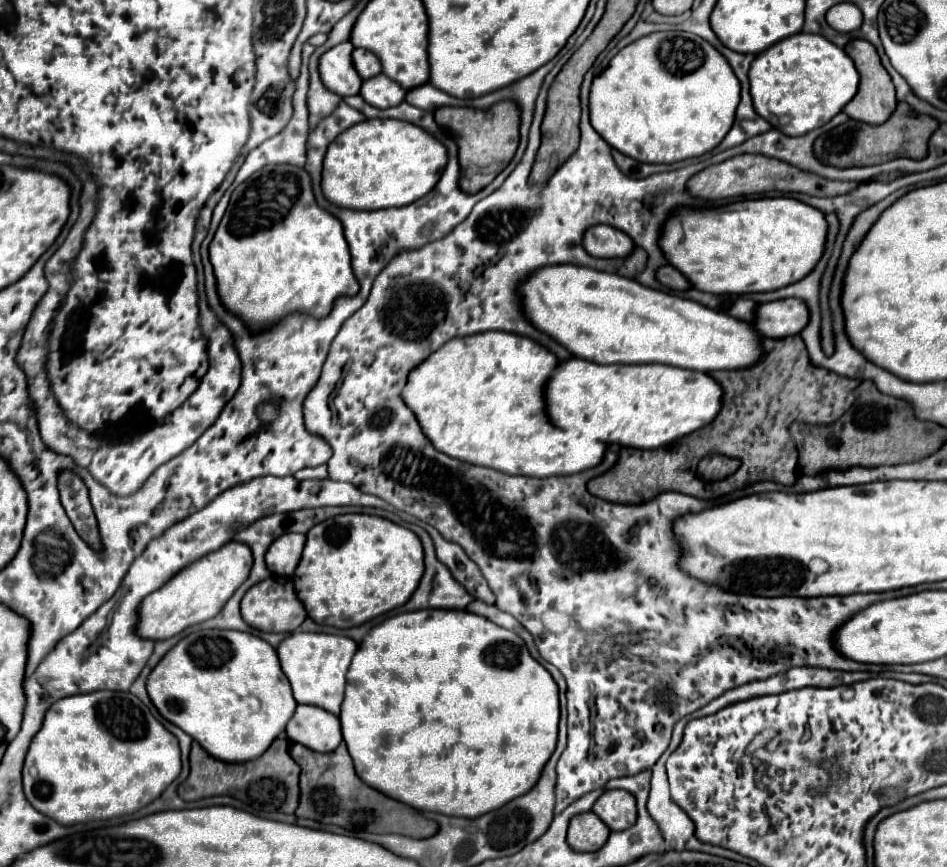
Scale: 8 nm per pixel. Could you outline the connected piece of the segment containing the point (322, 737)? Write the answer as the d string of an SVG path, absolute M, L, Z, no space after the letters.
M308 705L296 707L286 725L286 735L292 741L318 753L330 753L342 741L338 717L328 711L320 711L320 707Z

